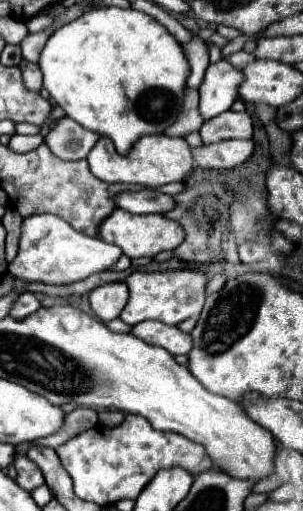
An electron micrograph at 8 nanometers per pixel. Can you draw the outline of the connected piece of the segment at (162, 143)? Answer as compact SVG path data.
M168 135L142 137L126 157L116 153L114 143L108 137L106 139L100 137L100 141L92 147L86 159L90 163L92 175L96 175L106 183L138 183L150 189L162 187L166 183L180 183L194 171L194 157L186 139L168 137Z

